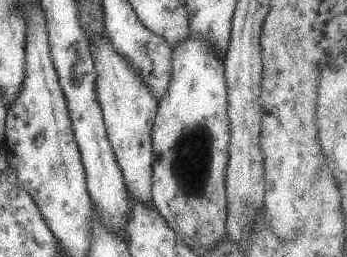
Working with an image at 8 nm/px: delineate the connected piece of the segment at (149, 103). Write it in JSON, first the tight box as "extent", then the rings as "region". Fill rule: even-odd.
{"extent":[89,30,157,209],"region":[[[104,30],[92,31],[89,52],[96,71],[95,92],[100,106],[106,137],[110,143],[116,163],[120,168],[125,189],[132,199],[155,209],[150,195],[153,153],[151,149],[151,125],[157,110],[157,101],[148,85],[138,77],[132,65],[116,53]]]}

